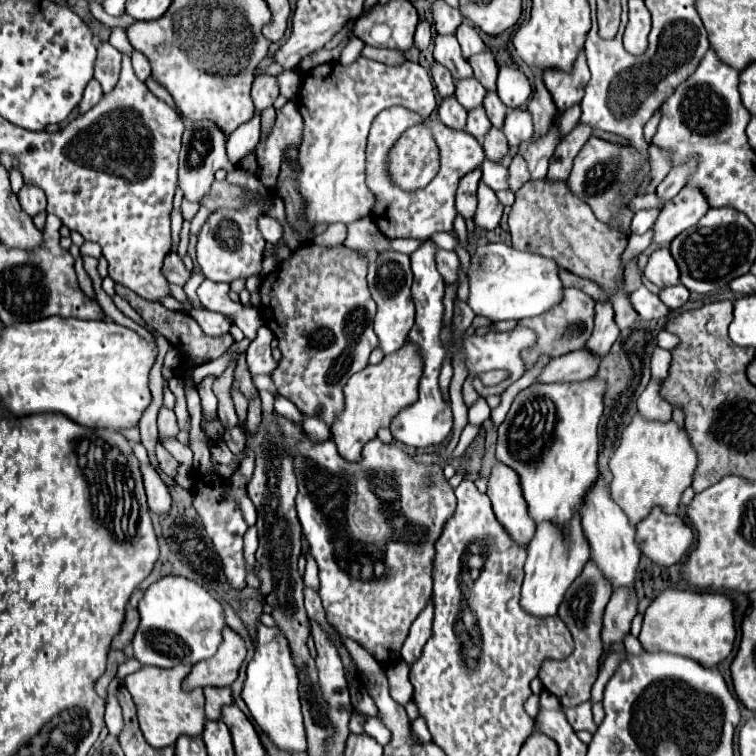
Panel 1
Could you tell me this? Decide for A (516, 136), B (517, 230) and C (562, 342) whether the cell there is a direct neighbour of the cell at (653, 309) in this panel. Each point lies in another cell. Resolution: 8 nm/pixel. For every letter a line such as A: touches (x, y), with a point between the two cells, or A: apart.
A: apart
B: touches (633, 307)
C: apart

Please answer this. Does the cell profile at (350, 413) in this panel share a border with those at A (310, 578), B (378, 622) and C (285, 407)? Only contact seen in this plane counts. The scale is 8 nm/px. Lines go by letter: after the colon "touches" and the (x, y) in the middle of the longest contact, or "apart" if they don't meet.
A: apart
B: touches (344, 457)
C: apart

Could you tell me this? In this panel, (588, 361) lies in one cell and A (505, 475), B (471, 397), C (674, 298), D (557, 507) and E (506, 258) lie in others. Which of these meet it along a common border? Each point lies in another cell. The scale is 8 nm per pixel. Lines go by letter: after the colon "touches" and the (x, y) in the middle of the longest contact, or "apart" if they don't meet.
A: apart
B: apart
C: apart
D: touches (565, 381)
E: apart

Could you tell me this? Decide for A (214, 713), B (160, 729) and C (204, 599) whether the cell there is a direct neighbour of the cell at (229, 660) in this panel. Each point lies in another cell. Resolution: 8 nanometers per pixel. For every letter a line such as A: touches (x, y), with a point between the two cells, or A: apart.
A: touches (216, 686)
B: touches (183, 681)
C: touches (216, 650)

